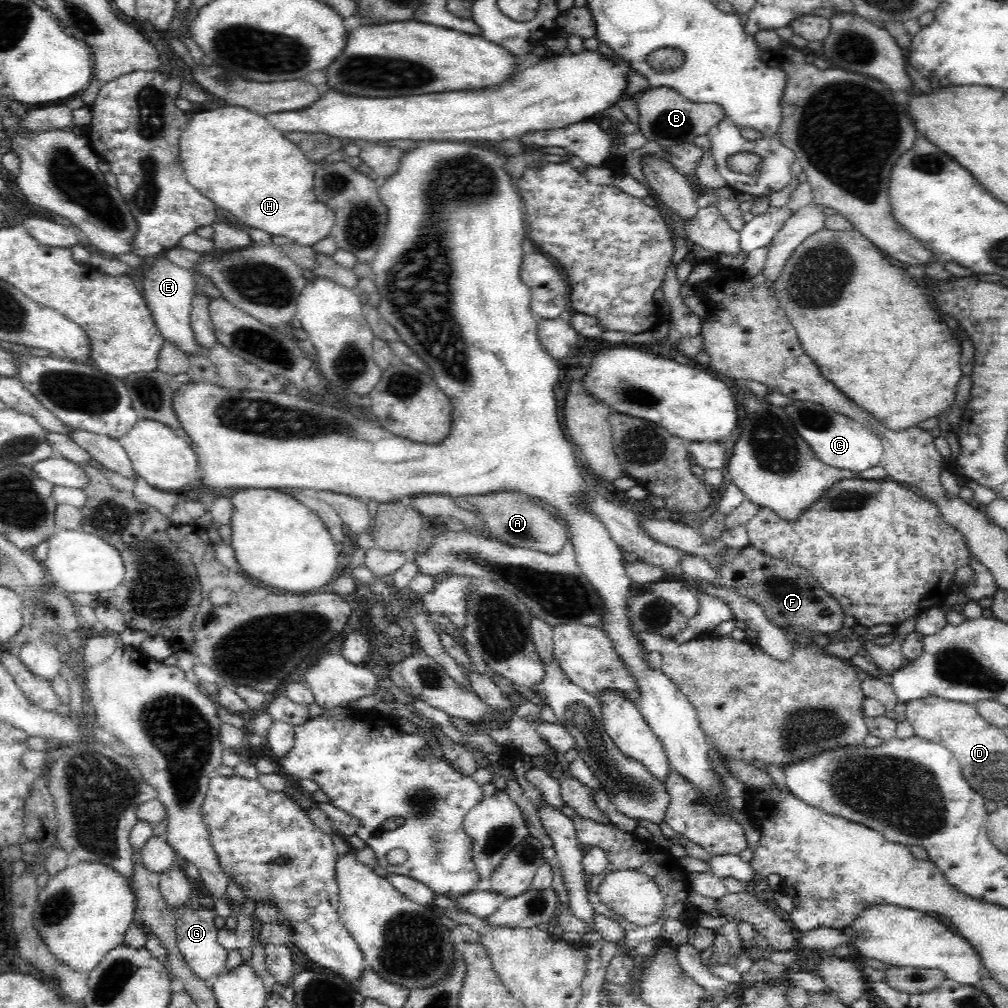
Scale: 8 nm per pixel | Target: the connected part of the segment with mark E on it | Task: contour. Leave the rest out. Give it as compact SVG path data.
M161 257L146 272L142 278L144 297L150 308L155 325L165 341L170 342L184 355L202 354L201 346L191 328L192 297L194 292L193 274L190 271L174 265L168 258Z

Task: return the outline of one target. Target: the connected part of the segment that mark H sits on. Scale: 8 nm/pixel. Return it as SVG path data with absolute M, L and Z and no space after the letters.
M227 105L196 113L180 135L179 157L189 183L218 210L235 216L246 228L252 227L267 232L272 238L282 237L300 246L311 247L326 239L334 227L333 210L313 194L315 163L257 112Z

